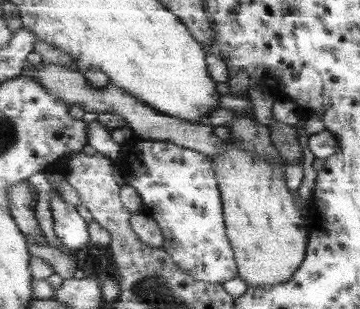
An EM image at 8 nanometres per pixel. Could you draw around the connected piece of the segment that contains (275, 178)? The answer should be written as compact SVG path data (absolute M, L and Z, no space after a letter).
M231 138L224 140L225 153L213 159L217 179L221 187L225 210L227 234L235 250L239 276L248 286L268 286L293 280L294 275L305 261L309 241L313 232L309 219L300 215L293 199L293 193L285 181L285 164L269 162L267 156L252 156Z

